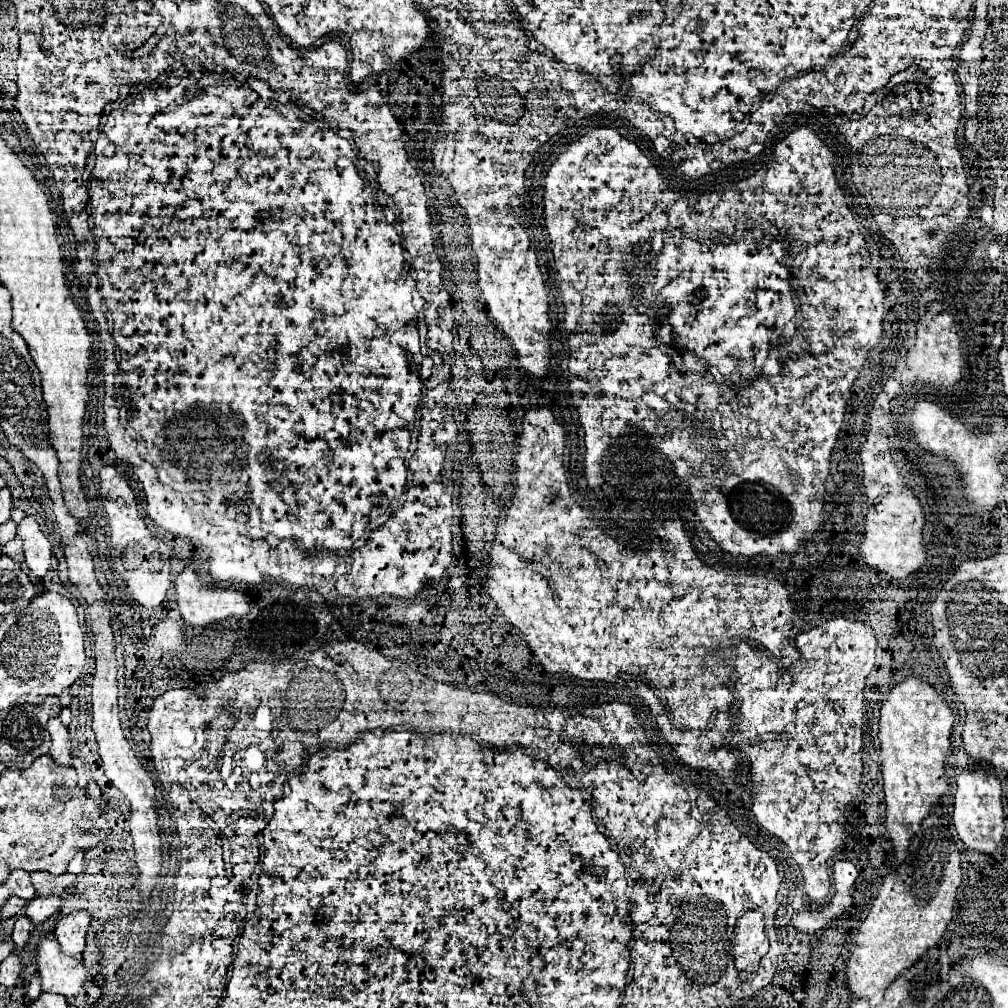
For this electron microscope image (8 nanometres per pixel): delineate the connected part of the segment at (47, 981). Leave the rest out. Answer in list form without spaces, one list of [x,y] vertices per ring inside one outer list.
[[[50,935],[42,939],[36,955],[44,991],[64,995],[66,999],[80,995],[82,987],[88,981],[88,971],[78,959],[64,955]]]

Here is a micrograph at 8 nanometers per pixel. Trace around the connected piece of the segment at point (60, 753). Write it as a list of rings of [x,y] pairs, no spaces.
[[[50,717],[48,719],[48,729],[52,733],[52,747],[50,755],[54,757],[56,763],[60,765],[70,765],[70,735],[68,727],[60,721],[60,717]]]

